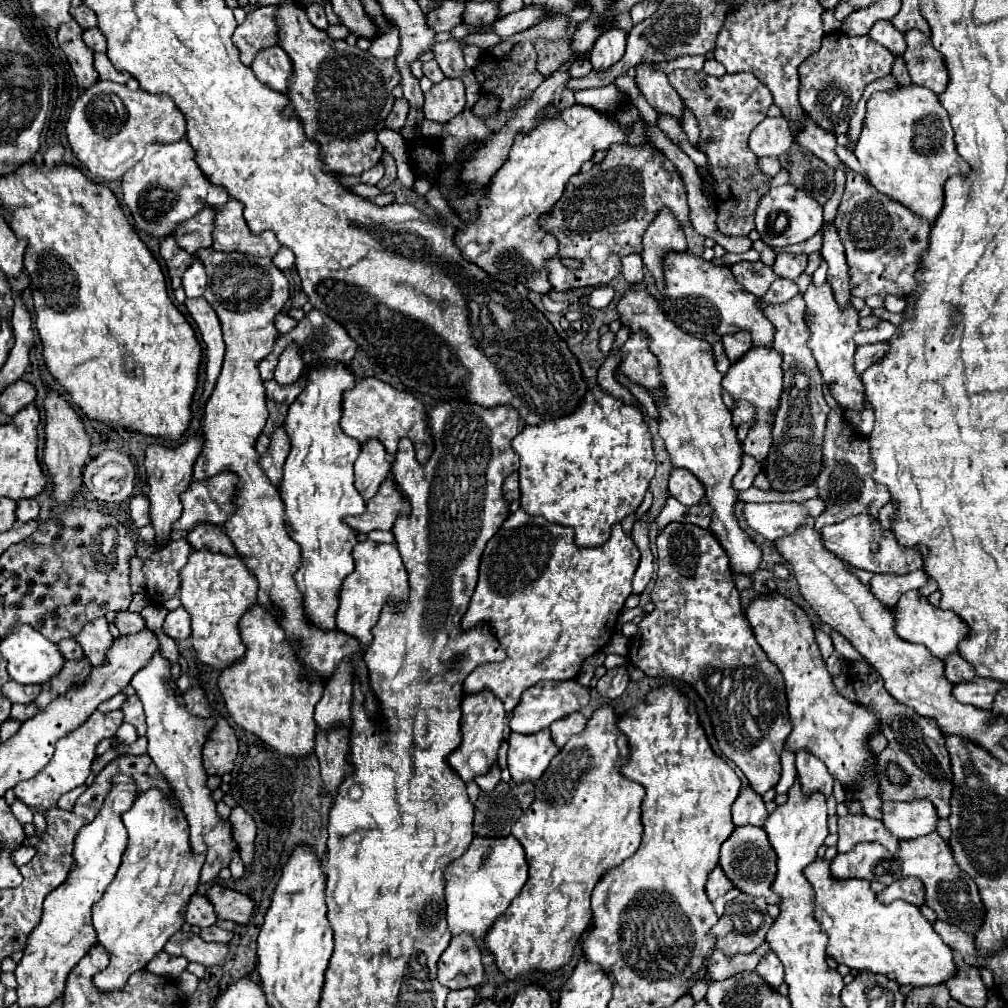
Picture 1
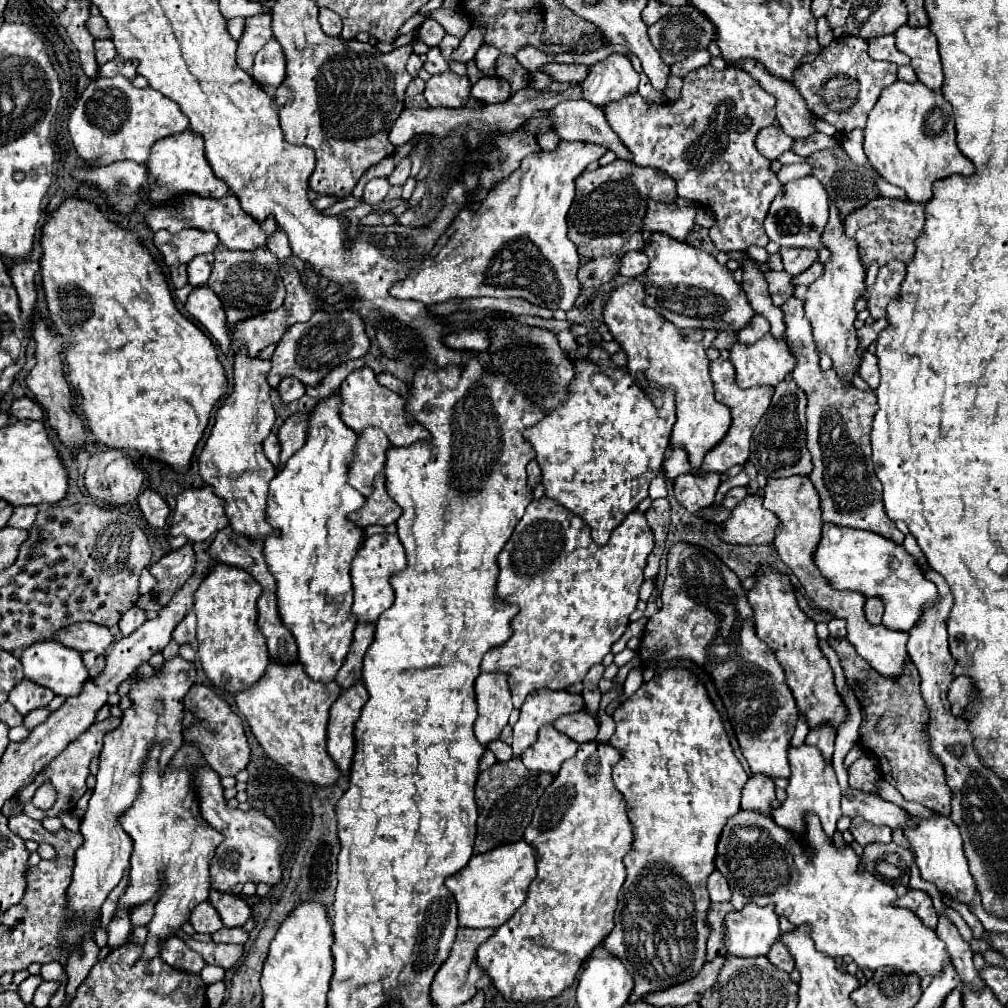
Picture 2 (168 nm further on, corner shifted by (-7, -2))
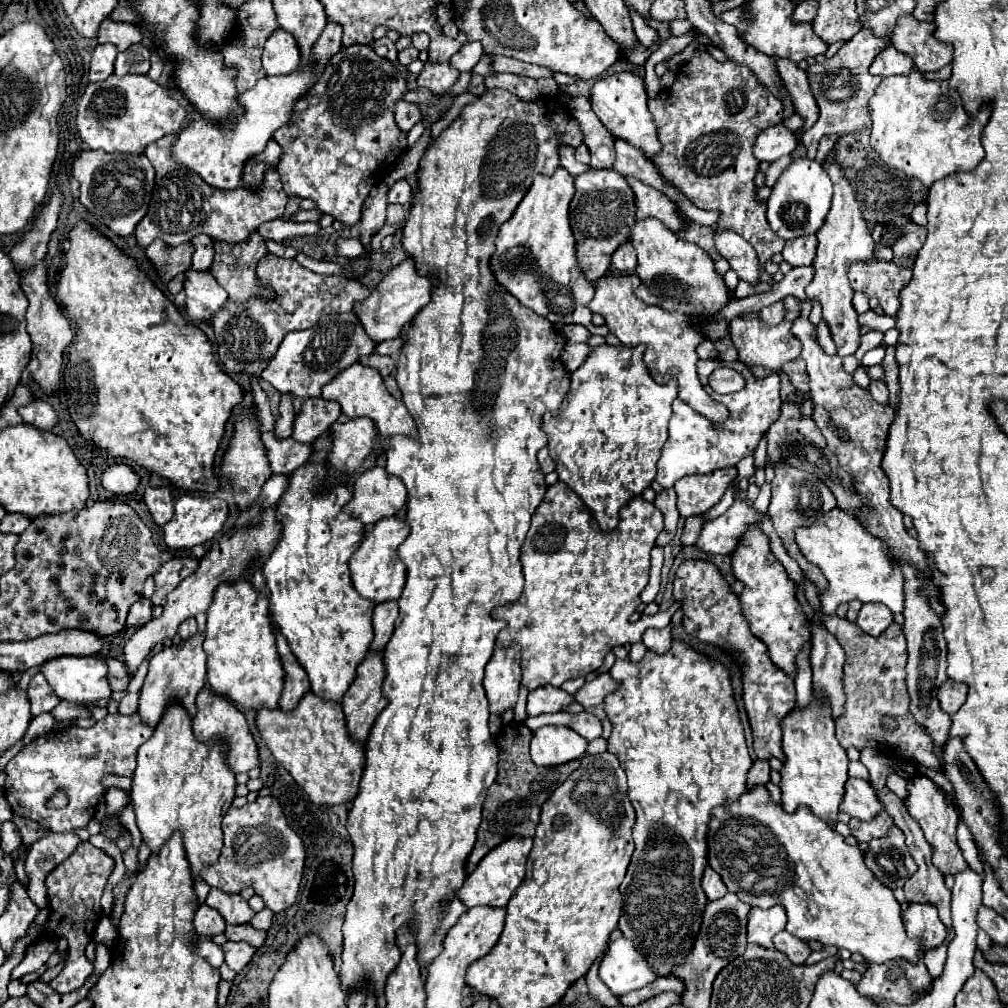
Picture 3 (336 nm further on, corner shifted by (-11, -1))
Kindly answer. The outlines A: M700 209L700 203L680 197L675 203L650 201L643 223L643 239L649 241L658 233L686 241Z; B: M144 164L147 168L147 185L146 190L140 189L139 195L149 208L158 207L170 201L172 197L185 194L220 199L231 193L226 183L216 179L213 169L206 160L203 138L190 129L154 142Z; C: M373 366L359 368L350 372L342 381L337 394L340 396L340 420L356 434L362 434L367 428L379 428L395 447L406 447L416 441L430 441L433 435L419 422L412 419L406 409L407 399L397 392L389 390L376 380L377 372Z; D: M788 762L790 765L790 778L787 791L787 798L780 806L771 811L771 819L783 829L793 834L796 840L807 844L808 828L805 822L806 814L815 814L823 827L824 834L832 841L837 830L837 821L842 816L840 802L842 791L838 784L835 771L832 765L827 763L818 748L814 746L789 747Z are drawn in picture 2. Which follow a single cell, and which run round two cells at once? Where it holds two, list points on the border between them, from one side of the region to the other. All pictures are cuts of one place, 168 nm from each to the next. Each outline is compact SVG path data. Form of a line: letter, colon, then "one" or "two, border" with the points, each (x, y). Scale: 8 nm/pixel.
A: one
B: one
C: one
D: one

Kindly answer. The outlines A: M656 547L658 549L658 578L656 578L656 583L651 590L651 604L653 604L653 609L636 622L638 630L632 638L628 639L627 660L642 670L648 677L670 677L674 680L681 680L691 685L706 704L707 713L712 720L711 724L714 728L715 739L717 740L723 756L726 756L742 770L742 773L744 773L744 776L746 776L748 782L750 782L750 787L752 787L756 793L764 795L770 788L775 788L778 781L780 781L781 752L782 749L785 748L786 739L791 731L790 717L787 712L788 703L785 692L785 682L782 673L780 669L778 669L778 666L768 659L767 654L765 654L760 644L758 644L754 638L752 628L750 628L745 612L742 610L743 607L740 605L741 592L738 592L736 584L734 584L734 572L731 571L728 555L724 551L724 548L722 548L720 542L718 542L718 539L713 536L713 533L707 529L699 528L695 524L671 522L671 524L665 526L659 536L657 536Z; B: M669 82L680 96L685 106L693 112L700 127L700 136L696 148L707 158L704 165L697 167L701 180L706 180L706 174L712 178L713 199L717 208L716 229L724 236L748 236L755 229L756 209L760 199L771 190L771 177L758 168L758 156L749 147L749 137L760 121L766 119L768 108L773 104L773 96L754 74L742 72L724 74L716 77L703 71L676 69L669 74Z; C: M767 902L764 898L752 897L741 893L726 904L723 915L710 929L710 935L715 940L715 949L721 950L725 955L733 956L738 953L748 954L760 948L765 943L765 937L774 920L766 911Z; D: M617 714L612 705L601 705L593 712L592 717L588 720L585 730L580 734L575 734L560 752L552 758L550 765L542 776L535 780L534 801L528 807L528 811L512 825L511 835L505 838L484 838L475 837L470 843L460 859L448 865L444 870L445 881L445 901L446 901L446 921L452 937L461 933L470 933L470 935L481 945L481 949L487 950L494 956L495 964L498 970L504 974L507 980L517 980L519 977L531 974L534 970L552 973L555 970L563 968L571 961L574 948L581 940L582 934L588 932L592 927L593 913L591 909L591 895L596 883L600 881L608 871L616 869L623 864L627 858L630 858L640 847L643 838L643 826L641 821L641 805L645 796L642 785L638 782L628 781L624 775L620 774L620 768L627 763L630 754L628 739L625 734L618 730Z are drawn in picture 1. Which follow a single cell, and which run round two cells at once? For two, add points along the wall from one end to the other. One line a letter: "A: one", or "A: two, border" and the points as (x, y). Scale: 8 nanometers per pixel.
A: one
B: one
C: one
D: two, border (510, 835), (524, 850), (528, 876), (505, 911), (485, 932), (480, 943)

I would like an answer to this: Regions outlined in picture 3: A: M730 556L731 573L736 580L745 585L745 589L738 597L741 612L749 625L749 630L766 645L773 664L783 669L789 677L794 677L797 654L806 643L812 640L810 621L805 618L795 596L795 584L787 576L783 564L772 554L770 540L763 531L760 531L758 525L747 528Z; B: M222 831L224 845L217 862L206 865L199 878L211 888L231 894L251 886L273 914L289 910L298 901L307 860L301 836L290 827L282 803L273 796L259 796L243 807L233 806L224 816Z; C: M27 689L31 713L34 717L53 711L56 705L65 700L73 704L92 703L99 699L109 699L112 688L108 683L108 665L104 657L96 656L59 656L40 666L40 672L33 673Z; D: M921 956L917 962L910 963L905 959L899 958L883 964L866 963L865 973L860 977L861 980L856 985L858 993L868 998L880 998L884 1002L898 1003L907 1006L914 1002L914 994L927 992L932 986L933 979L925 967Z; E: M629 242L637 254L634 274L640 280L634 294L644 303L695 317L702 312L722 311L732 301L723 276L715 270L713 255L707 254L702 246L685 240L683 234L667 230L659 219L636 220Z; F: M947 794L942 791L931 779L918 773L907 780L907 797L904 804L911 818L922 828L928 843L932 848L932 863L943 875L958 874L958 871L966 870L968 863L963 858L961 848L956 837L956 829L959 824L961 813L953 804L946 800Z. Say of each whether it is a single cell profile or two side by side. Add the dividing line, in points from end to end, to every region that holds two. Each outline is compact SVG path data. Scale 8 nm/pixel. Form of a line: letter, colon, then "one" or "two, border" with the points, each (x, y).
A: one
B: one
C: two, border (39, 672), (49, 685), (61, 699)
D: one
E: one
F: one

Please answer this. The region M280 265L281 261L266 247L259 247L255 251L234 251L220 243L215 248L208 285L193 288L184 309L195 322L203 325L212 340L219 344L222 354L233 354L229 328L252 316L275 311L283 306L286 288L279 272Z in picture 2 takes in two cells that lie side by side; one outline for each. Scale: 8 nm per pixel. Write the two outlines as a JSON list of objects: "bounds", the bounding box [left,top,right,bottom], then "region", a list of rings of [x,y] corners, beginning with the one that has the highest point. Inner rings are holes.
[{"bounds":[208,243,286,328],"region":[[[220,243],[215,248],[208,285],[223,305],[229,328],[252,316],[275,311],[283,306],[286,288],[279,272],[280,265],[281,261],[266,247],[259,247],[255,251],[234,251]]]},{"bounds":[184,285,233,356],"region":[[[209,285],[193,288],[187,297],[184,309],[195,322],[203,325],[212,340],[219,344],[222,354],[228,356],[233,354],[232,337],[227,326],[223,305]]]}]

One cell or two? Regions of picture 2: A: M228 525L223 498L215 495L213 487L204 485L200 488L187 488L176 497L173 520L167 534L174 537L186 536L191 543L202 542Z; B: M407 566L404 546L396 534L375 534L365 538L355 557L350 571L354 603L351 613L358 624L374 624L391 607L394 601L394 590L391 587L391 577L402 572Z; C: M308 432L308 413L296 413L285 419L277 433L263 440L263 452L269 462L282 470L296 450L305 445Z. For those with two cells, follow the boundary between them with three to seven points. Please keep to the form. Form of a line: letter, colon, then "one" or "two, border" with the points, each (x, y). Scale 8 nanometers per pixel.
A: one
B: one
C: two, border (276, 433), (279, 444), (276, 466)

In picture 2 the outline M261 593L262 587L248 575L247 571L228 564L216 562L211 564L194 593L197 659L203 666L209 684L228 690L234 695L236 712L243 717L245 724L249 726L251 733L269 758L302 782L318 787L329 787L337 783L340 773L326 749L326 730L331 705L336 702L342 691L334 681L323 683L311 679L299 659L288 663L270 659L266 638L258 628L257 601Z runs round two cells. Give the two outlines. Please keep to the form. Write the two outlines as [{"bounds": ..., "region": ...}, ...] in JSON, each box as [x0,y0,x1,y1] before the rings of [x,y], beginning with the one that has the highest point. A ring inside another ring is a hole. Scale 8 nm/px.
[{"bounds":[194,562,270,695],"region":[[[213,562],[194,593],[197,659],[209,684],[233,695],[263,677],[270,662],[266,638],[258,628],[257,601],[262,587],[247,571]]]},{"bounds":[234,659,341,787],"region":[[[270,659],[261,679],[234,694],[234,708],[276,764],[302,782],[329,787],[337,783],[340,773],[326,749],[326,730],[331,705],[341,692],[334,681],[323,683],[311,679],[299,659],[288,663]]]}]

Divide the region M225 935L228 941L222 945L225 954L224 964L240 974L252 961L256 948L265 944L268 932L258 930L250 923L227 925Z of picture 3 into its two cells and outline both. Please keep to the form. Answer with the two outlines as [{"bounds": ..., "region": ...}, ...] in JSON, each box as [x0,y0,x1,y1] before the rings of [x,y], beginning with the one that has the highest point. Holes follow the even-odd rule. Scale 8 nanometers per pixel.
[{"bounds":[224,923,268,948],"region":[[[250,923],[227,925],[224,933],[228,941],[245,942],[256,948],[261,948],[268,936],[268,932],[255,929]]]},{"bounds":[222,941,256,974],"region":[[[227,941],[222,948],[225,954],[224,964],[236,971],[236,974],[243,972],[256,953],[256,947],[245,942]]]}]

